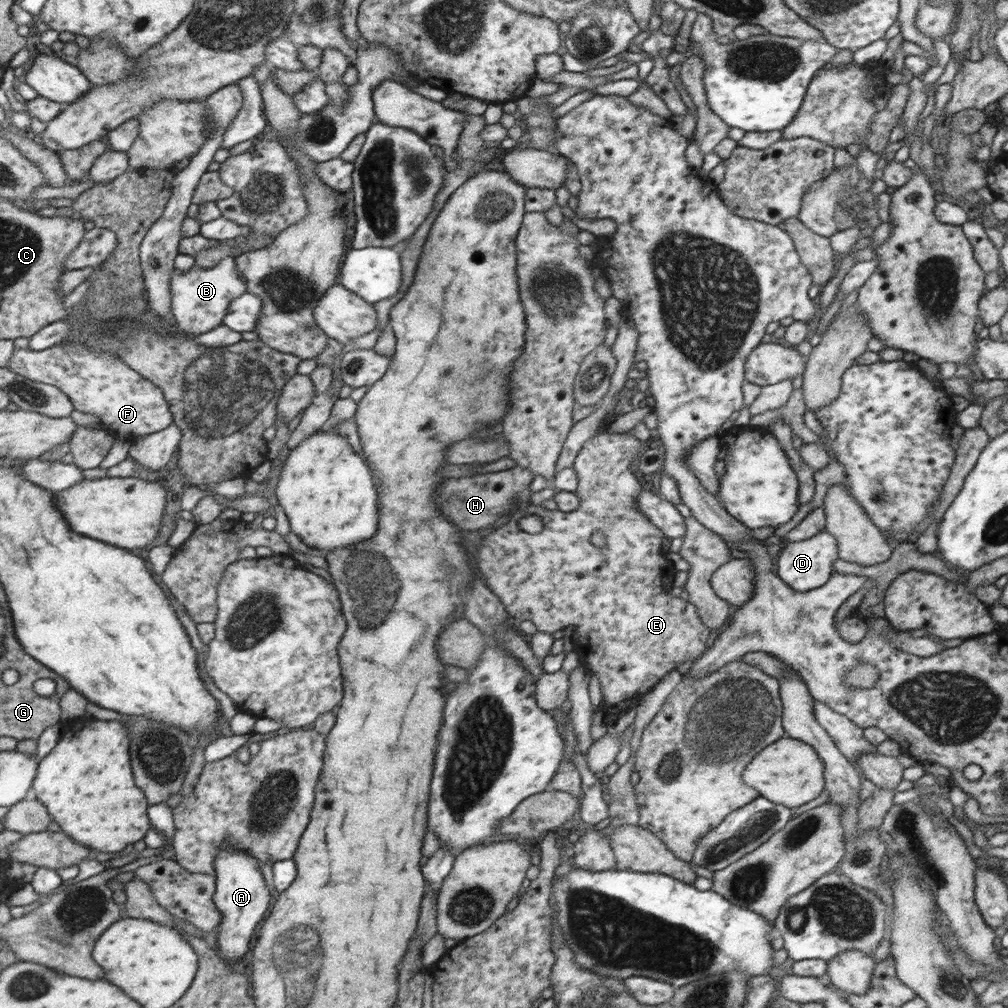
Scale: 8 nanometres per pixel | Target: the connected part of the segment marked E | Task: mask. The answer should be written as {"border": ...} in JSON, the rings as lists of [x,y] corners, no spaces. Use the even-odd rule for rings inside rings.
{"border":[[[609,420],[605,421],[602,426],[596,430],[591,438],[588,438],[577,451],[575,460],[572,464],[572,469],[575,471],[577,477],[577,486],[575,493],[578,495],[580,504],[578,508],[571,512],[561,512],[560,510],[548,511],[541,506],[535,506],[531,503],[527,506],[520,507],[508,515],[508,520],[501,527],[492,530],[487,537],[483,537],[479,550],[477,550],[477,560],[475,560],[475,566],[479,570],[479,576],[484,576],[486,579],[486,587],[489,588],[494,594],[502,600],[503,606],[506,607],[507,613],[511,614],[513,620],[519,622],[528,620],[535,625],[535,628],[539,632],[552,633],[555,630],[562,630],[564,626],[575,627],[575,644],[576,651],[580,654],[581,665],[591,674],[597,677],[600,682],[600,693],[602,694],[601,707],[603,709],[604,717],[609,723],[619,716],[621,710],[629,708],[637,704],[639,696],[649,692],[651,686],[655,686],[667,672],[671,672],[677,664],[685,662],[685,660],[695,659],[705,649],[705,643],[709,638],[710,630],[703,625],[703,622],[697,617],[697,611],[695,606],[691,605],[688,601],[682,600],[679,597],[675,598],[663,598],[667,596],[667,590],[671,588],[671,576],[676,574],[676,570],[673,568],[673,564],[669,564],[669,560],[665,560],[661,556],[661,532],[658,527],[654,525],[638,509],[638,502],[636,496],[640,493],[641,486],[637,482],[637,478],[633,476],[633,472],[629,470],[629,464],[631,460],[635,458],[635,454],[641,450],[643,441],[638,440],[633,436],[633,432],[627,431],[624,433],[613,433],[610,431]],[[534,514],[540,518],[542,527],[539,532],[535,534],[529,534],[523,532],[518,525],[519,519],[523,515]],[[595,532],[600,532],[604,536],[604,545],[601,548],[595,548],[594,544],[590,541],[590,538],[594,536]]]}

